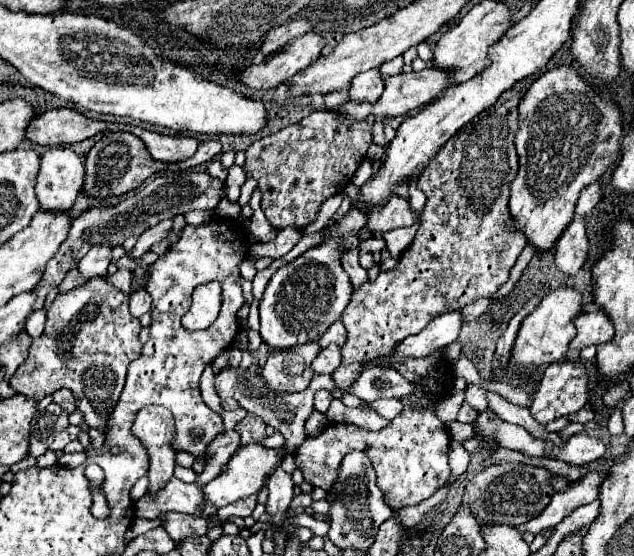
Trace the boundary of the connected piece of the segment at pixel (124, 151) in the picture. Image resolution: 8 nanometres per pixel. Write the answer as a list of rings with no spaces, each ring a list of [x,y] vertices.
[[[107,132],[103,134],[103,138],[99,138],[93,148],[89,150],[87,158],[85,158],[85,170],[87,170],[87,178],[85,178],[85,192],[87,196],[99,196],[99,198],[107,198],[107,196],[119,196],[125,194],[133,188],[137,188],[139,184],[143,184],[151,174],[161,172],[161,170],[187,170],[199,164],[205,164],[213,158],[217,158],[221,152],[221,142],[219,140],[205,140],[199,144],[197,152],[193,158],[179,162],[179,164],[165,164],[159,162],[155,158],[151,158],[145,142],[141,142],[137,136],[129,134],[129,132]]]

